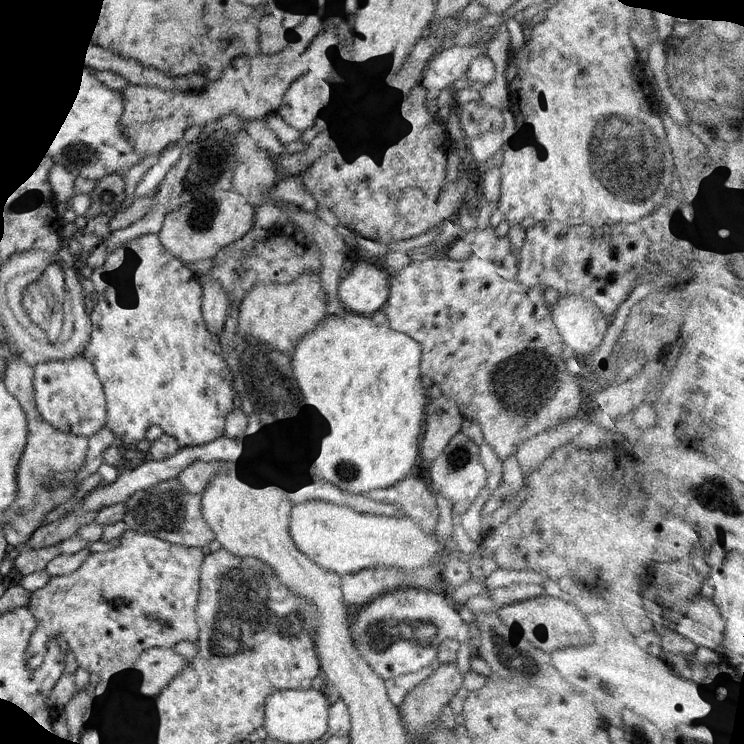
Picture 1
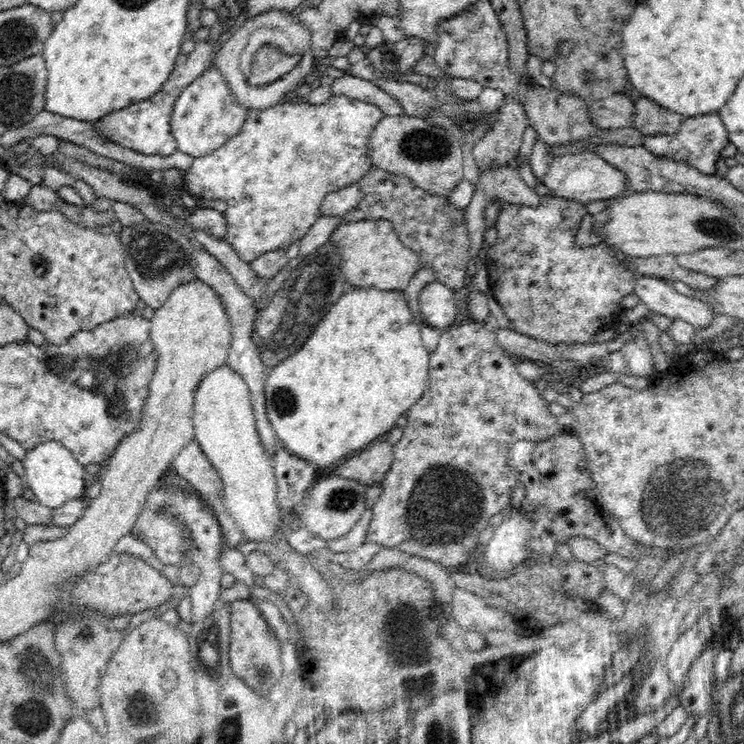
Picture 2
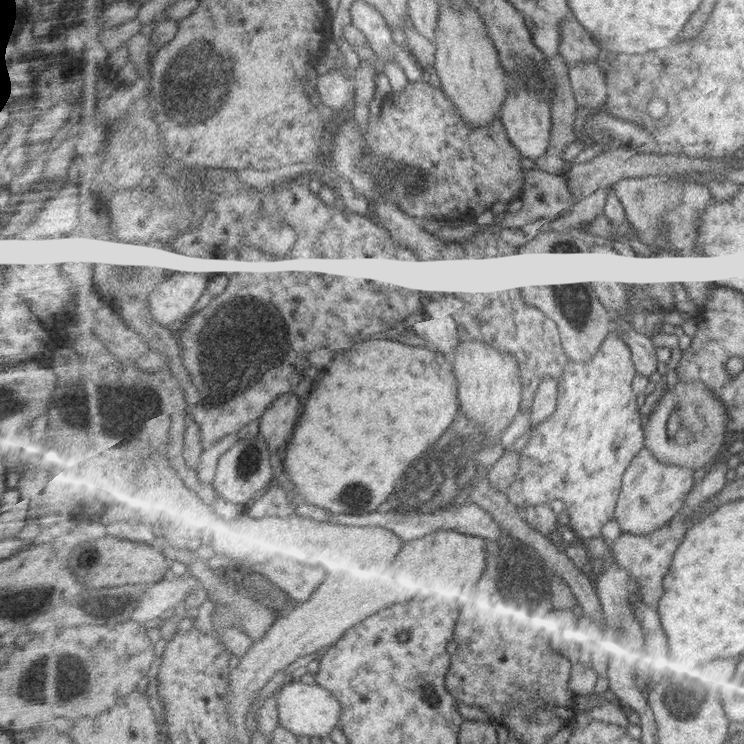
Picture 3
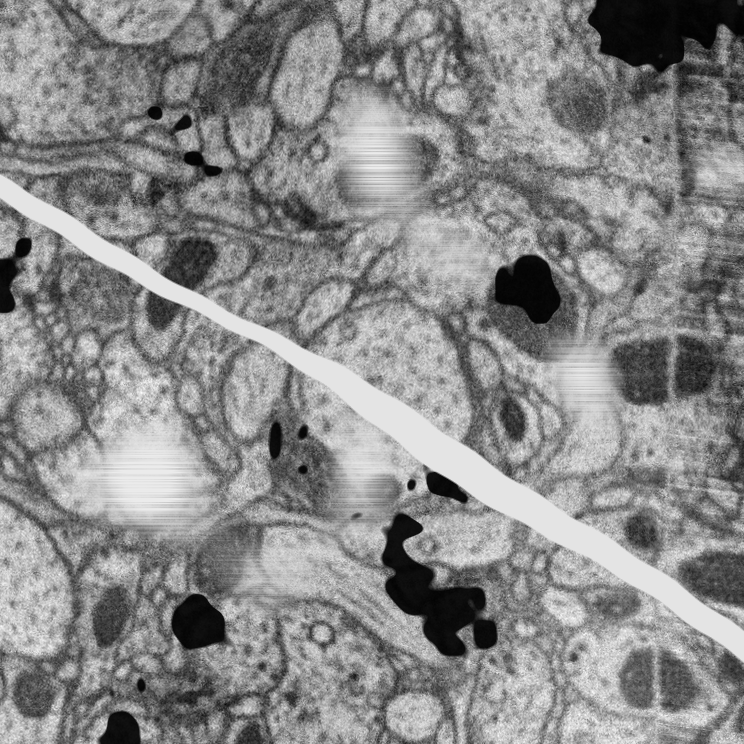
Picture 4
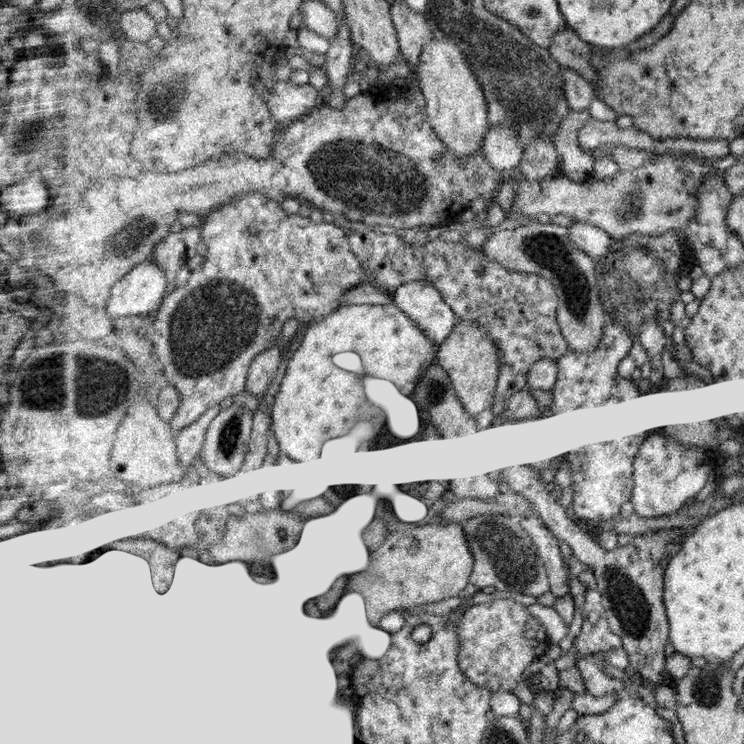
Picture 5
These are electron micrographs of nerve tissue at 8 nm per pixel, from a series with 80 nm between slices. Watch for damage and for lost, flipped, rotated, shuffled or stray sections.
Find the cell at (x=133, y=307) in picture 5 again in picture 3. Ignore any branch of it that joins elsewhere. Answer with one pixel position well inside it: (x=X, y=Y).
(x=173, y=301)

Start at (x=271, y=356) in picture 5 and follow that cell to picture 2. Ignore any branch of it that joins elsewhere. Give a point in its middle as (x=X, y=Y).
(x=369, y=468)

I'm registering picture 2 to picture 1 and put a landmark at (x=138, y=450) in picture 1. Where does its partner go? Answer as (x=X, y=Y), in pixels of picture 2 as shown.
(x=191, y=195)

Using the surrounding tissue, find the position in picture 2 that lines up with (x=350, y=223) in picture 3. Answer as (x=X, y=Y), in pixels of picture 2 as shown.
(x=516, y=387)

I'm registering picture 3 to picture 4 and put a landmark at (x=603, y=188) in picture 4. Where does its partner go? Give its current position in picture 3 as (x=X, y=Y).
(x=163, y=190)

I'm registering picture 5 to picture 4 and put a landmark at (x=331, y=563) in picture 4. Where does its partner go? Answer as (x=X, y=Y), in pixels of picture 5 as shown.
(x=406, y=562)

